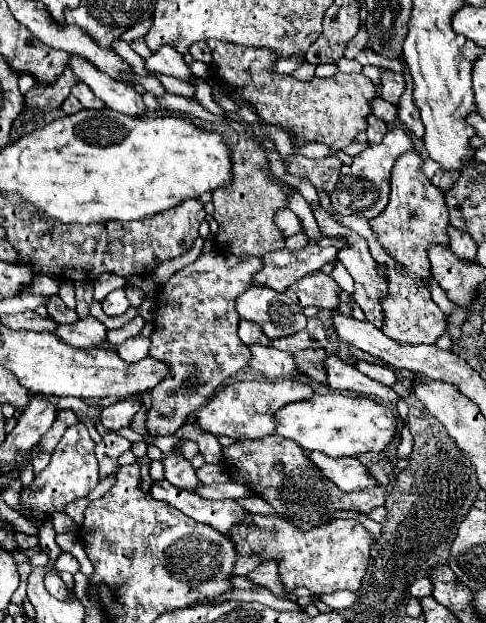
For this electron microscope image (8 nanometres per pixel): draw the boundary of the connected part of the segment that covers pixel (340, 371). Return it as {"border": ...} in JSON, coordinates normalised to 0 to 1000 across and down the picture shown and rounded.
{"border":[[[671,567],[667,589],[671,589],[671,602],[675,602],[675,618],[695,628],[753,631],[782,647],[815,647],[819,644],[819,634],[807,628],[807,621],[794,621],[782,612],[753,605],[728,586],[704,579],[691,567]]]}

